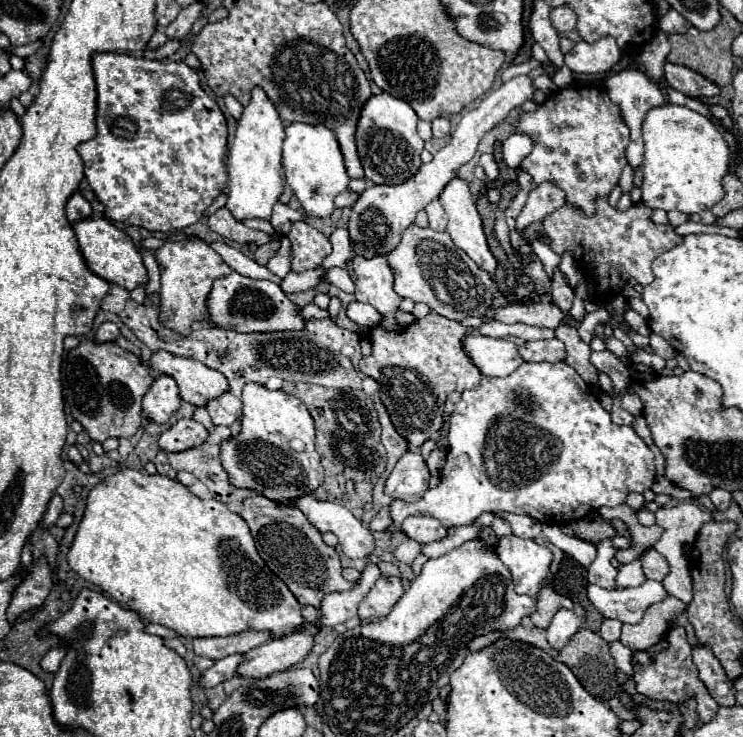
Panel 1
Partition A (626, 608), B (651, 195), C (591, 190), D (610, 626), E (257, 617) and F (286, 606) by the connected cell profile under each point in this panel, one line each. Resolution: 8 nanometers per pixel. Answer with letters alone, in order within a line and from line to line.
A
B
C
D
E F

